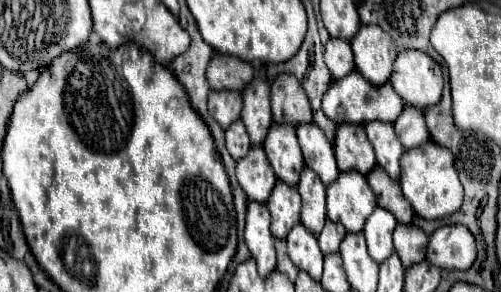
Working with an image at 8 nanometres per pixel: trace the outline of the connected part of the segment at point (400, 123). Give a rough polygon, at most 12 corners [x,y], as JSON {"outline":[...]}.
{"outline":[[406,106],[394,122],[406,150],[430,140],[424,110]]}

